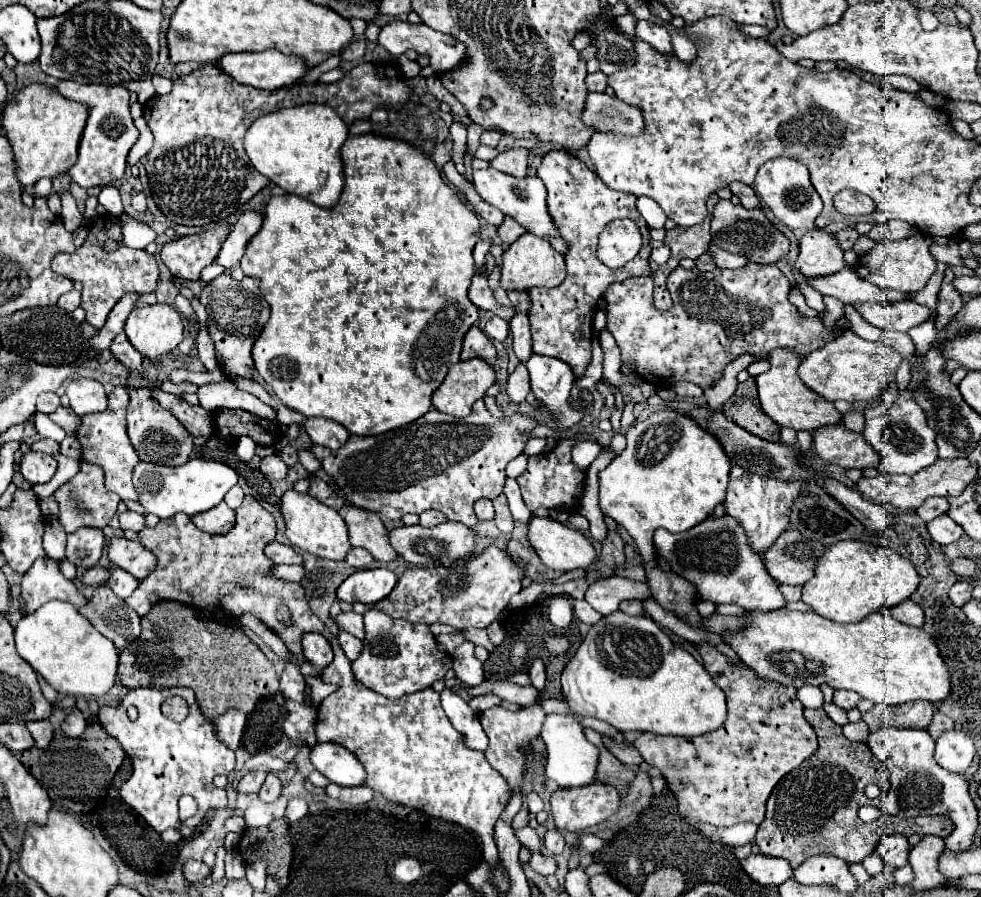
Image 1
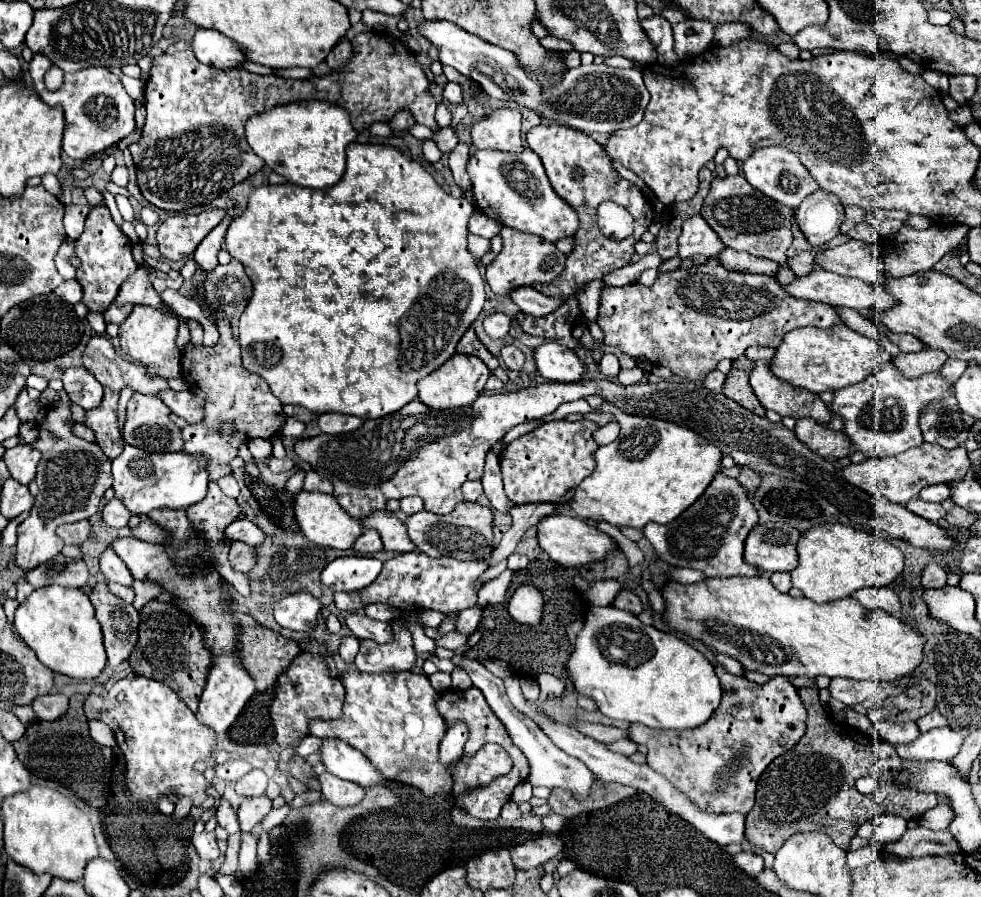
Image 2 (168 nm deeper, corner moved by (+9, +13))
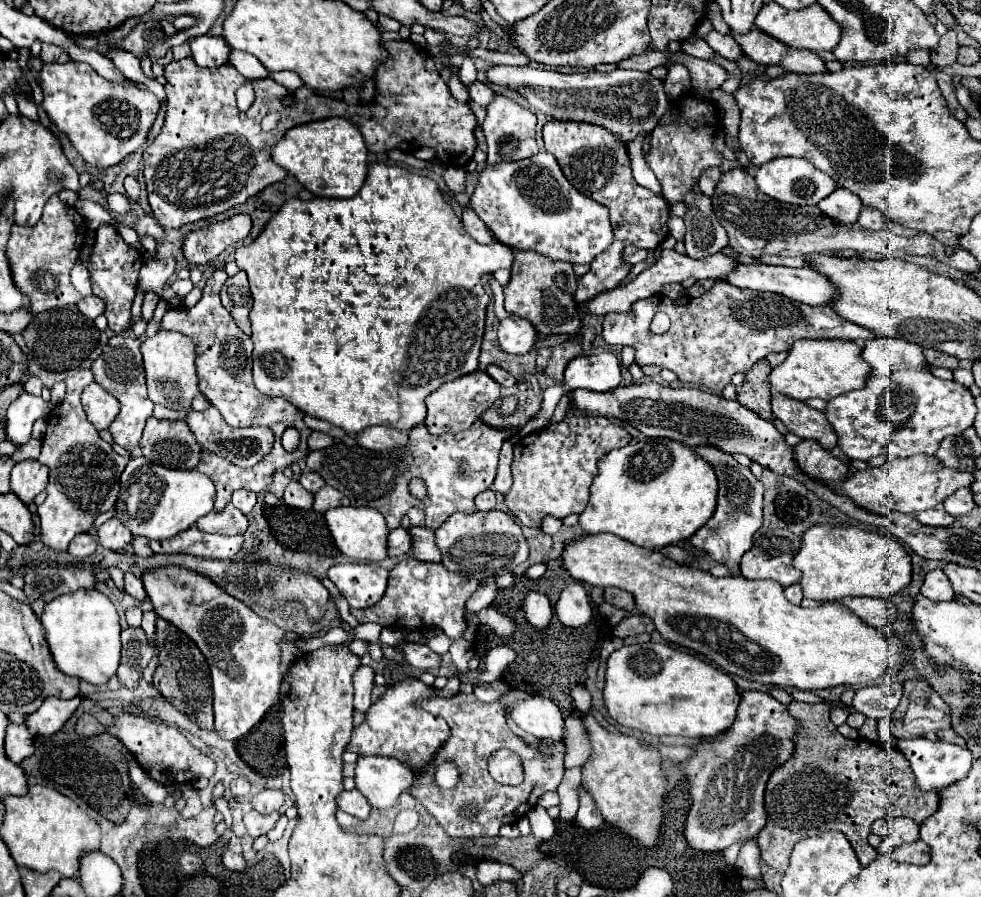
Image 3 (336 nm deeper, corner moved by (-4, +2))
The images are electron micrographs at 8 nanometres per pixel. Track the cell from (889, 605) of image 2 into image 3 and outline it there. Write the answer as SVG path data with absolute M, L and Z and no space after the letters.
M848 597L840 599L844 607L848 607L856 617L860 617L866 625L884 629L888 621L894 617L894 611L888 607L886 599L874 599L874 597Z

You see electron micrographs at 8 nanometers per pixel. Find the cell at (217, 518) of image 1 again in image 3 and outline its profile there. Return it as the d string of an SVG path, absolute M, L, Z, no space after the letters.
M232 503L226 505L222 513L210 511L208 515L200 517L196 527L204 533L220 533L220 535L242 535L248 527L248 519L242 511L238 511Z

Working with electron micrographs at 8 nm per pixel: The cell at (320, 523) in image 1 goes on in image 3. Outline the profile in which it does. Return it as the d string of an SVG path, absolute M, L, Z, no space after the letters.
M336 507L326 511L328 529L338 545L338 549L358 561L372 561L378 563L388 557L388 527L384 515L370 507Z

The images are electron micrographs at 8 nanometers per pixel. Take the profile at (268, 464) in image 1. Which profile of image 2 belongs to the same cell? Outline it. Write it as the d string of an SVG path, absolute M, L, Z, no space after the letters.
M271 456L271 458L267 460L267 466L269 466L271 472L279 474L279 472L289 472L295 464L293 464L293 460L289 460L289 458L275 458L275 456Z

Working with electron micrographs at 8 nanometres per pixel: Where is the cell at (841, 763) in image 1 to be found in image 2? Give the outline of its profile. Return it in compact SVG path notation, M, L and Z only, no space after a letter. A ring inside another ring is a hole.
M799 688L799 696L809 714L807 732L795 744L795 748L773 760L759 778L757 800L753 810L747 814L745 826L745 838L753 846L775 852L787 838L803 830L799 820L805 820L809 822L807 826L825 830L839 848L847 850L851 838L863 822L879 814L897 814L905 816L907 820L915 820L921 818L923 812L939 804L935 794L911 792L893 786L893 772L899 770L901 760L899 756L895 756L895 748L891 744L883 742L879 736L863 736L851 726L845 726L845 730L843 726L837 726L831 714L821 706L817 688ZM869 774L879 778L879 788L871 794L859 794L855 788L855 780Z

